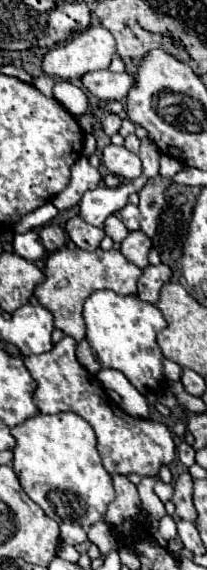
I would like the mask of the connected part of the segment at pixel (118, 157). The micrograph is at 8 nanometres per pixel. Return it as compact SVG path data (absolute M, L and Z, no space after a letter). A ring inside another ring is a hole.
M108 145L104 149L104 157L102 157L104 165L108 167L110 173L134 181L136 177L140 177L142 173L142 165L136 153L128 151L126 147L116 147L116 145Z

